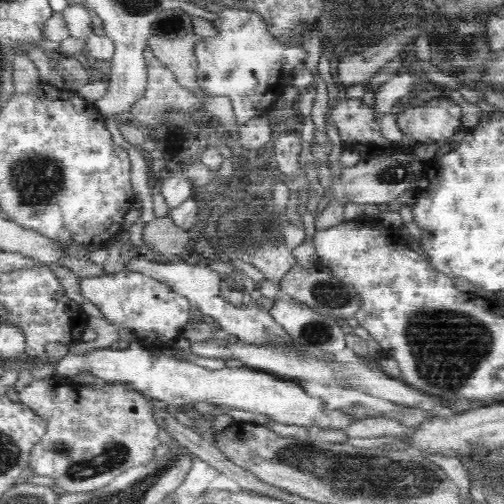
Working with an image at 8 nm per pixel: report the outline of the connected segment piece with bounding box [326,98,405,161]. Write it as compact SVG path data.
M342 98L338 100L331 109L328 110L327 121L335 125L338 129L338 134L341 138L342 150L354 150L360 155L360 160L367 161L368 159L388 158L394 153L405 152L401 142L391 142L386 139L380 132L380 118L376 118L373 114L373 107L364 104L360 99Z

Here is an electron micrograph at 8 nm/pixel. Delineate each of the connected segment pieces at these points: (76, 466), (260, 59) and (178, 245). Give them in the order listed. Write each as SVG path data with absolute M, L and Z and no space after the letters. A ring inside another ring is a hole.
M51 378L33 381L18 392L18 398L40 414L40 417L47 418L46 433L32 448L29 468L36 475L50 476L58 487L68 493L91 491L106 486L118 473L150 462L154 458L154 450L161 444L158 438L159 426L154 419L155 402L120 383L92 389L70 383L66 379Z
M227 8L218 14L214 22L217 34L212 38L204 38L194 45L194 52L198 61L196 69L198 86L209 96L228 96L233 104L233 112L238 124L244 124L252 118L265 115L269 108L273 109L276 100L281 98L284 89L292 80L292 72L298 64L302 64L308 56L306 50L300 47L284 46L276 42L268 34L268 26L260 14L250 10L232 10Z
M170 216L156 217L148 224L145 224L142 238L144 240L144 251L152 250L158 252L158 254L181 254L190 240L189 232L176 226Z

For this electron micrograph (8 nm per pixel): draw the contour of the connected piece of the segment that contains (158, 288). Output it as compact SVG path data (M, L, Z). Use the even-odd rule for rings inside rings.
M124 270L96 278L86 277L81 279L79 284L83 296L100 309L108 322L117 328L130 329L137 335L137 341L149 350L154 347L160 349L166 345L172 347L176 338L182 334L183 326L190 319L191 302L185 296L174 292L167 284L140 272Z

